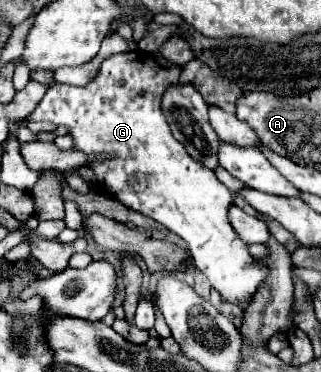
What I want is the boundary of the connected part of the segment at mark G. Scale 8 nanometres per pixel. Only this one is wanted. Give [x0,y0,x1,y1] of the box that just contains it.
[23,51,265,305]

